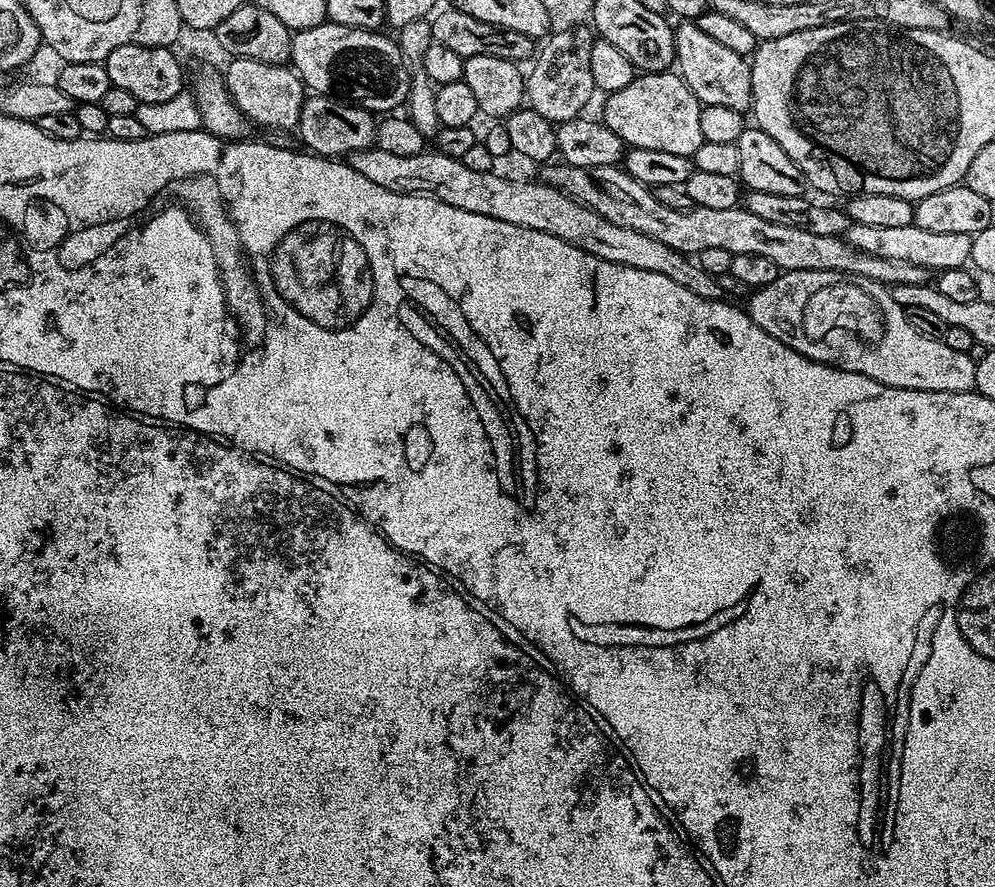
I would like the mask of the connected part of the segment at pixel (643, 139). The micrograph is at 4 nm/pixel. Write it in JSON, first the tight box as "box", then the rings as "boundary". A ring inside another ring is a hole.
{"box":[602,71,704,157],"boundary":[[[675,71],[637,75],[630,86],[609,92],[603,99],[602,123],[614,130],[614,134],[618,134],[618,138],[622,138],[628,148],[666,150],[670,154],[695,157],[698,146],[704,144],[700,99]]]}

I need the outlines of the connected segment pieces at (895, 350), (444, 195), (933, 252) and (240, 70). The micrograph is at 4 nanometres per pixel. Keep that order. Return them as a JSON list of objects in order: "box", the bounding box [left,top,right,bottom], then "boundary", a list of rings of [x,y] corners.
[{"box":[746,270,976,392],"boundary":[[[794,270],[793,272],[781,271],[780,276],[774,282],[770,282],[765,288],[755,289],[747,297],[746,311],[755,324],[762,326],[770,338],[778,338],[786,346],[790,346],[798,354],[810,358],[819,364],[828,364],[831,368],[841,368],[854,374],[866,374],[866,378],[874,378],[874,382],[882,382],[886,386],[895,388],[905,388],[906,390],[930,390],[931,392],[970,392],[976,386],[976,361],[968,357],[967,352],[962,350],[950,350],[943,340],[935,340],[918,330],[908,320],[905,308],[898,306],[894,302],[891,291],[885,285],[874,282],[874,278],[862,278],[858,274],[846,274],[845,272],[835,272],[834,270]]]},{"box":[346,146,721,299],"boundary":[[[373,146],[351,152],[346,163],[358,170],[362,178],[374,182],[374,186],[382,186],[382,190],[400,192],[404,196],[433,196],[450,206],[458,206],[458,210],[486,214],[486,218],[498,218],[498,222],[510,222],[510,226],[542,230],[542,234],[554,234],[554,238],[562,238],[562,242],[570,242],[570,246],[578,246],[583,252],[594,254],[606,262],[634,266],[634,270],[654,270],[654,274],[666,274],[666,278],[674,278],[678,286],[686,286],[686,290],[698,294],[698,298],[721,299],[719,279],[707,273],[689,253],[670,250],[670,246],[658,242],[658,238],[638,234],[638,230],[614,226],[614,222],[606,222],[602,214],[590,210],[573,196],[549,184],[511,180],[508,176],[499,176],[496,170],[470,170],[463,160],[455,160],[435,150],[401,158],[399,154],[386,154],[386,150]]]},{"box":[846,224,973,274],"boundary":[[[852,224],[846,233],[850,246],[866,254],[888,258],[894,262],[910,262],[910,266],[922,266],[929,273],[939,274],[951,268],[963,268],[971,261],[973,237],[970,234],[937,234],[922,230],[917,224],[910,226],[862,226]]]},{"box":[222,56,306,129],"boundary":[[[237,56],[227,61],[222,75],[238,110],[242,110],[242,114],[255,127],[257,124],[260,128],[295,129],[299,125],[306,89],[291,67]]]}]

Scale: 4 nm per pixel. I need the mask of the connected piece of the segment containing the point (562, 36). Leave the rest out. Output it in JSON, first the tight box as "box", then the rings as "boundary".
{"box":[527,26,597,126],"boundary":[[[586,26],[570,31],[553,31],[543,41],[542,47],[531,65],[531,67],[533,66],[532,73],[530,71],[527,73],[527,103],[551,124],[559,126],[565,124],[567,120],[581,115],[585,111],[584,107],[592,100],[592,92],[597,91],[592,69],[593,39],[593,31]]]}

